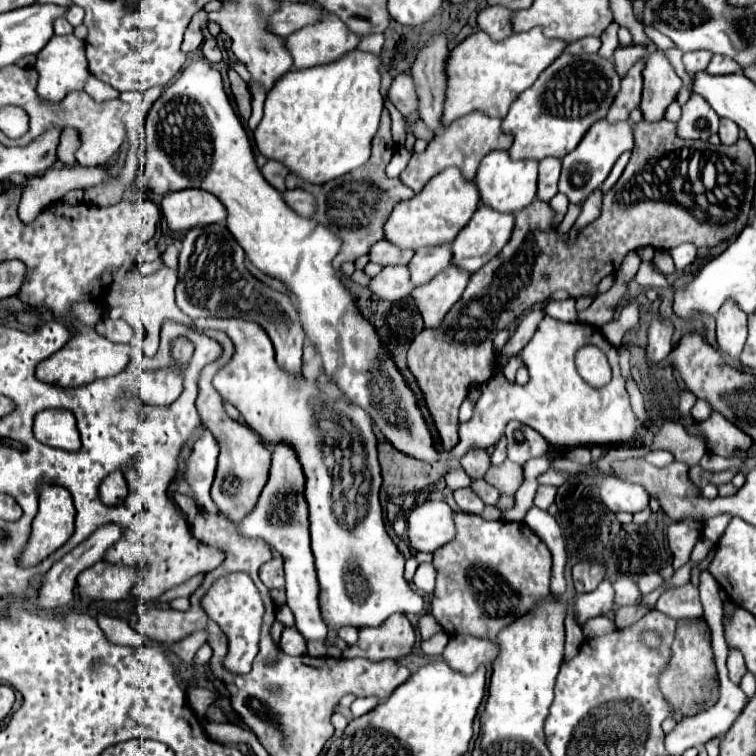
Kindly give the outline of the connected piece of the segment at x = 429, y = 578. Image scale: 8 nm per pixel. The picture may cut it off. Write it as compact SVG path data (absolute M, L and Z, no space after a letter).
M420 564L418 570L416 570L416 576L414 576L416 588L426 592L426 594L432 594L434 592L434 582L436 582L434 566L432 564Z

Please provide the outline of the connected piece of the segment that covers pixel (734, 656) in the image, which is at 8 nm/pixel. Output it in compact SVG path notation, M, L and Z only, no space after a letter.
M728 646L728 672L730 672L730 680L738 682L738 684L740 684L740 678L748 672L744 658L742 658L742 652L738 648L734 650L732 646Z

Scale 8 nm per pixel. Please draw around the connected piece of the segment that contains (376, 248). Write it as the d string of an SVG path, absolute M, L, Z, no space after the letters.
M380 240L370 248L370 262L380 264L380 266L396 266L396 264L404 266L410 262L412 256L414 256L412 250L400 250L388 244L386 240Z

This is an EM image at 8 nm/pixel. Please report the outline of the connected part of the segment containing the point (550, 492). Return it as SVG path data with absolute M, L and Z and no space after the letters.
M540 486L536 492L536 498L534 498L534 504L542 510L548 510L548 506L554 502L554 496L556 496L554 486Z

